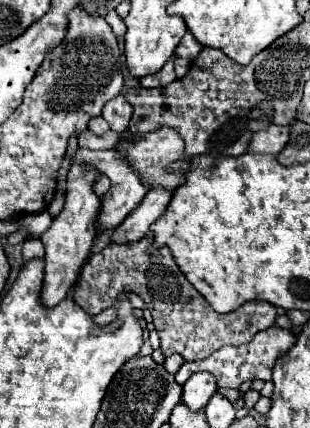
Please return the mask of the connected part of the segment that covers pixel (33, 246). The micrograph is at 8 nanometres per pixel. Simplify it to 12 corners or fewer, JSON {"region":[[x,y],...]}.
{"region":[[41,239],[23,243],[23,261],[43,259]]}

